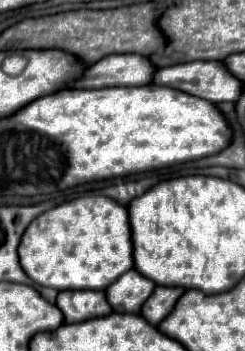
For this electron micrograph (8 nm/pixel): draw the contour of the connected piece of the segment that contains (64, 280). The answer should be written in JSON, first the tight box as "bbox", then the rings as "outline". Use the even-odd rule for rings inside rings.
{"bbox":[19,197,133,291],"outline":[[[79,197],[41,213],[29,223],[19,245],[19,261],[29,279],[57,291],[105,291],[125,269],[133,267],[127,209],[109,197]]]}

